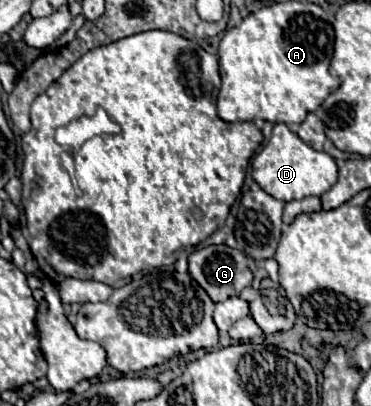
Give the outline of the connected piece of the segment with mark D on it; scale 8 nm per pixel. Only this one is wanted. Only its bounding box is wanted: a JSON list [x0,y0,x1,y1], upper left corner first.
[252,123,338,201]

